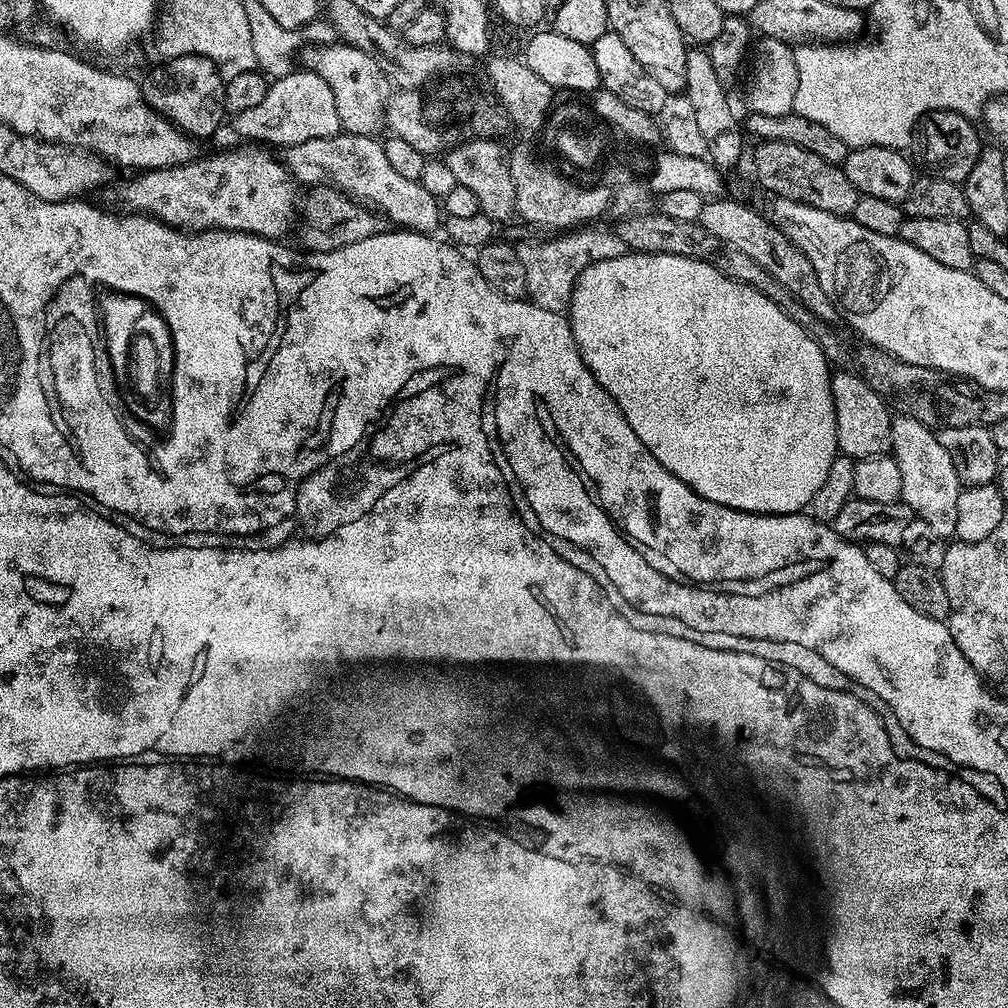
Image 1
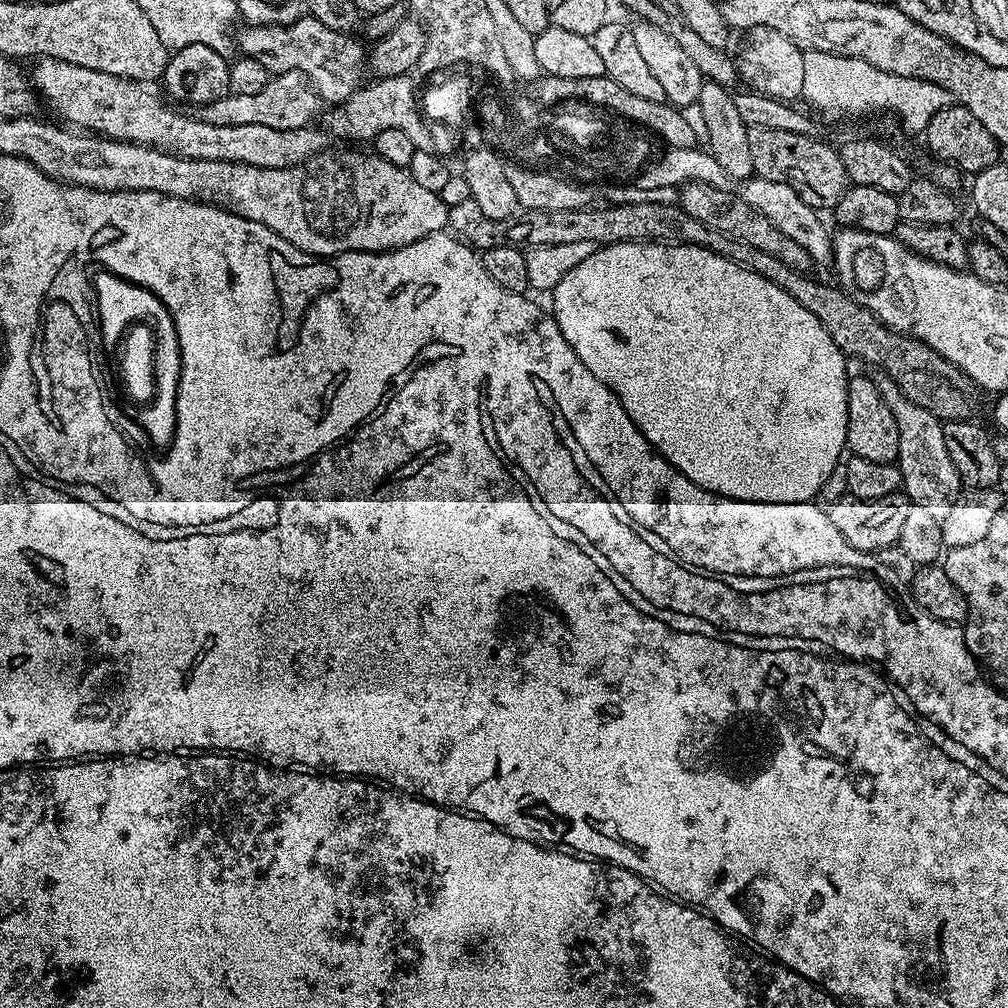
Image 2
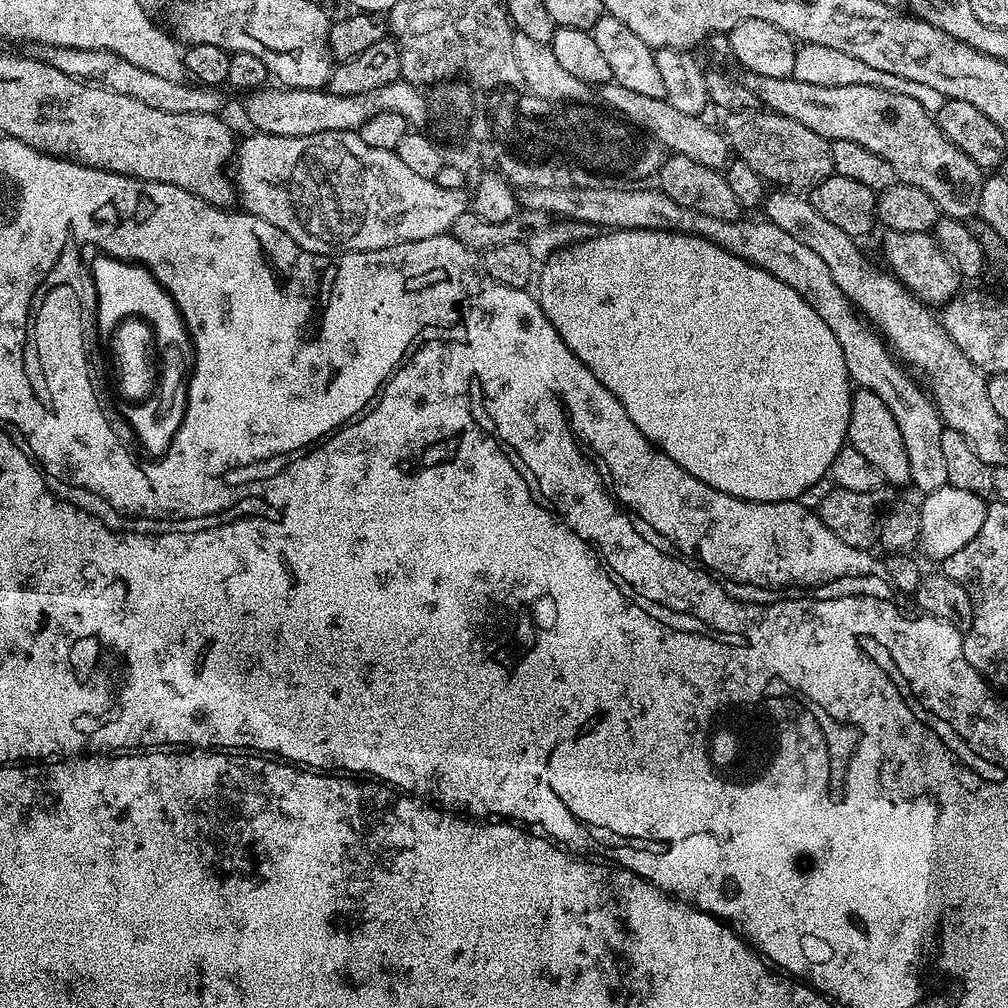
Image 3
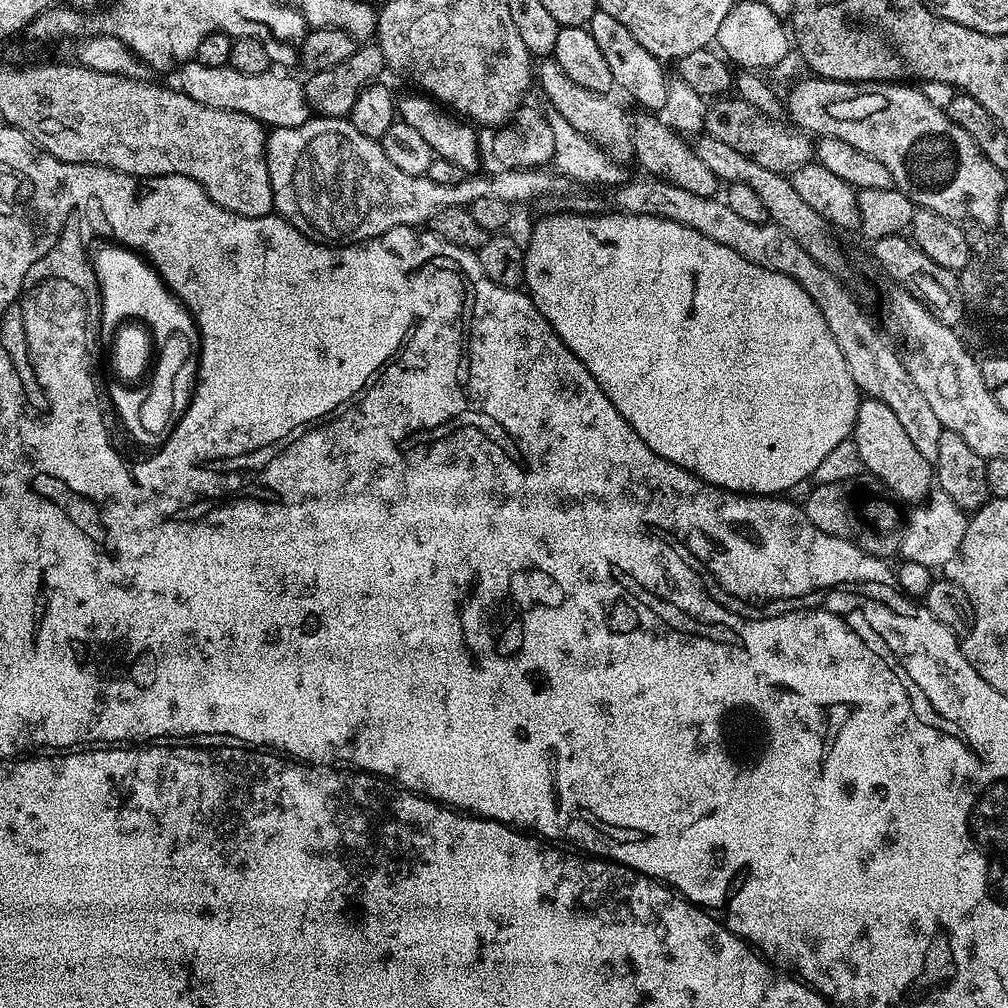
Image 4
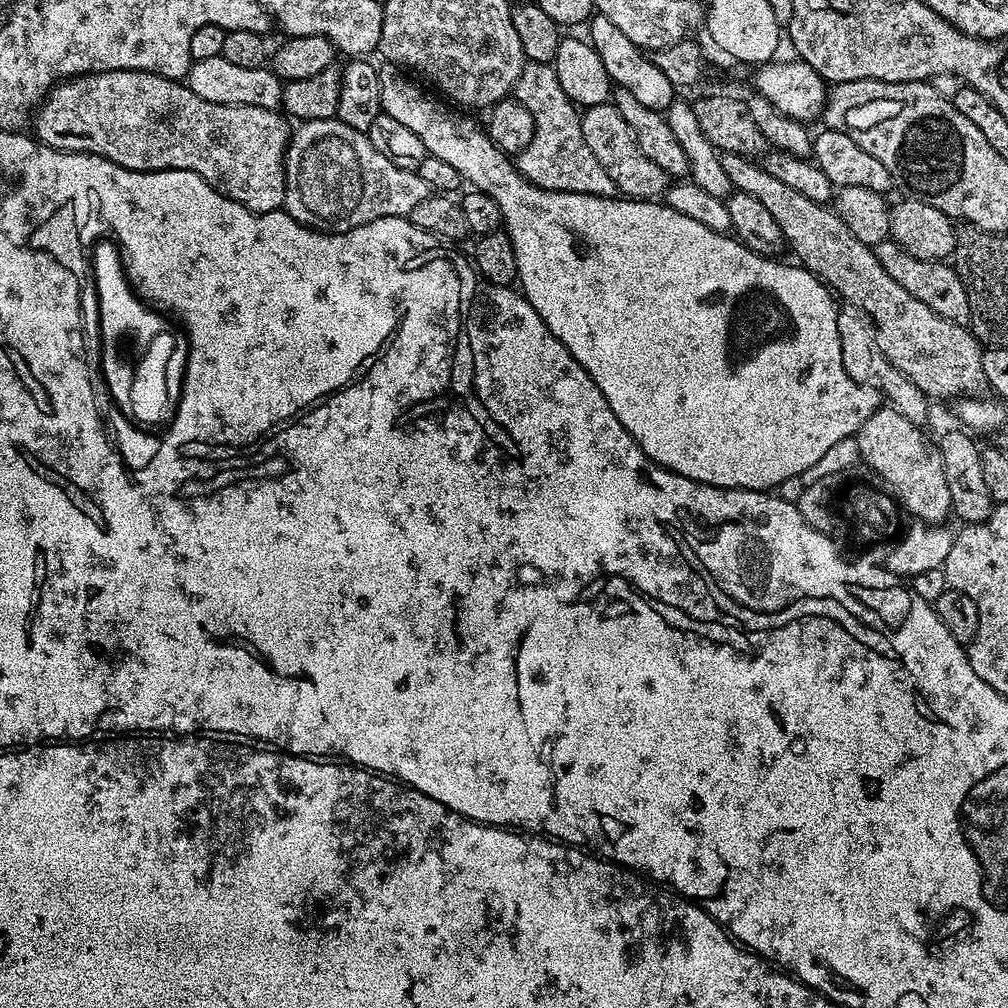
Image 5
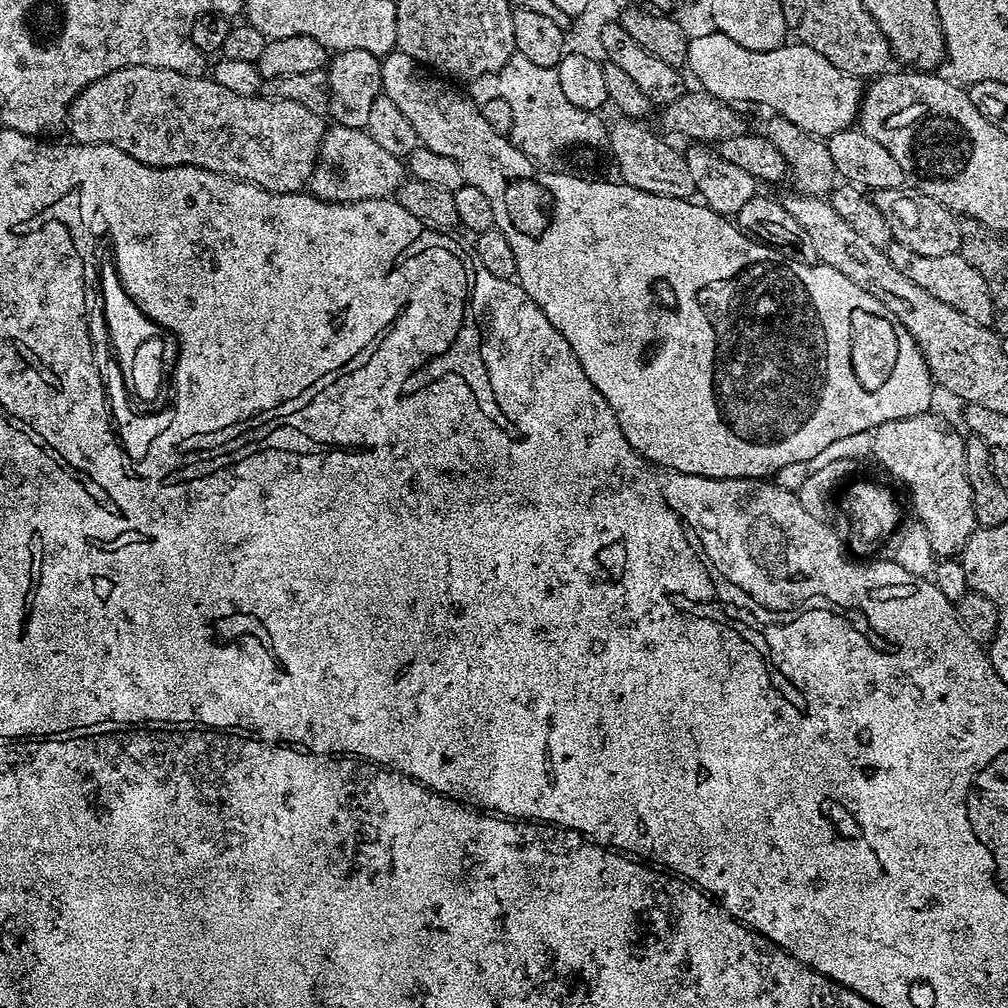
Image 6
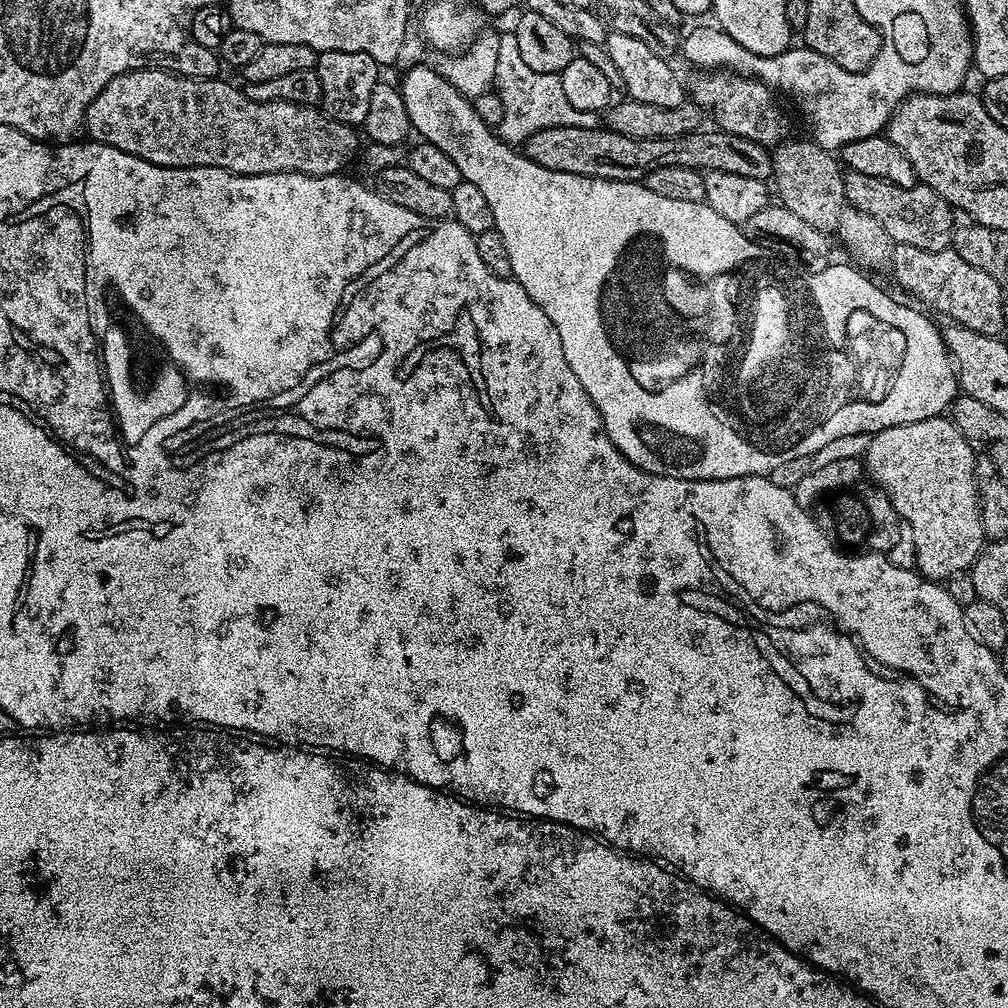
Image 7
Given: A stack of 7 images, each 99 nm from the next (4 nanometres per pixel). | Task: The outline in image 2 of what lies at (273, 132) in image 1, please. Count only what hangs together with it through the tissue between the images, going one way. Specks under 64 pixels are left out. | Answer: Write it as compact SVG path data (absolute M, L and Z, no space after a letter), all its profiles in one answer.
M282 72L273 75L258 90L258 94L229 94L199 109L199 119L214 126L270 126L274 130L306 128L321 111L322 101L315 88L301 72Z

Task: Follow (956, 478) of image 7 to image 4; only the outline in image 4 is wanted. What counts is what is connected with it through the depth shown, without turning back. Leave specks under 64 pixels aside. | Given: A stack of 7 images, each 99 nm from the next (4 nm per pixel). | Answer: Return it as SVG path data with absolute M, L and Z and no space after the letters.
M861 399L856 415L854 439L858 454L862 454L865 469L873 472L890 491L904 500L920 502L933 491L934 468L914 447L906 430L898 423L894 410L877 400Z

